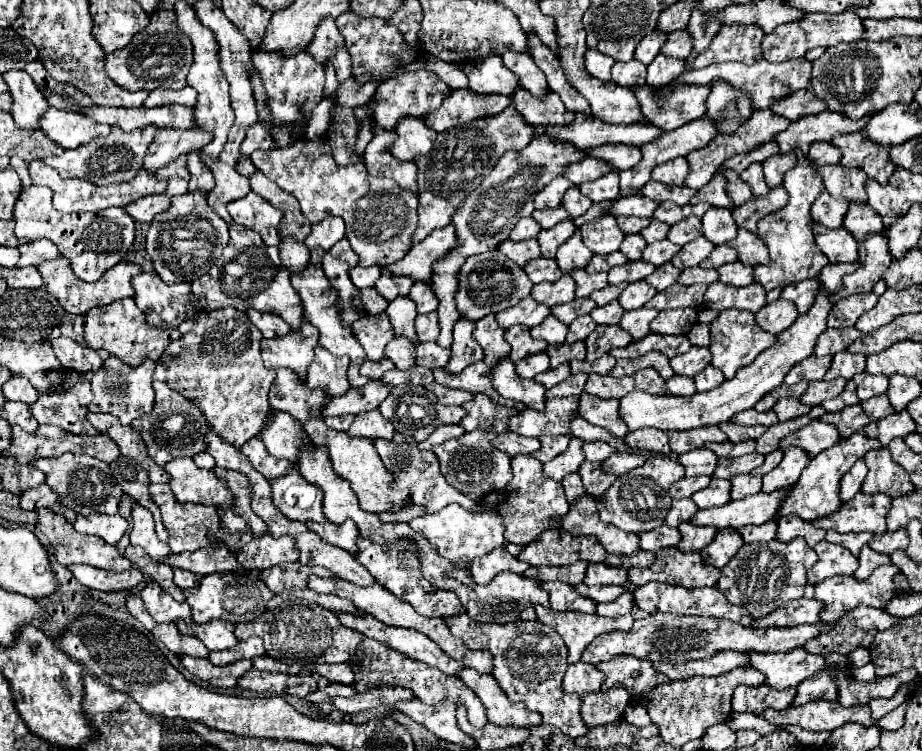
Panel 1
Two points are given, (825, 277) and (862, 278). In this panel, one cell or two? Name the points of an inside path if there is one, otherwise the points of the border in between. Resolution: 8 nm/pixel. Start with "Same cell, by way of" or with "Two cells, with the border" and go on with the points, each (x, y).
Two cells, with the border (829, 293), (837, 292), (837, 289), (841, 289), (841, 277), (844, 277), (846, 274), (855, 272), (860, 267), (860, 263), (858, 261)

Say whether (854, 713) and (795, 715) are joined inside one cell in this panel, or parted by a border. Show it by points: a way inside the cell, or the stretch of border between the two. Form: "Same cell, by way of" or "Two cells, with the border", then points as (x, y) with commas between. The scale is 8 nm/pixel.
Same cell, by way of (798, 711)

